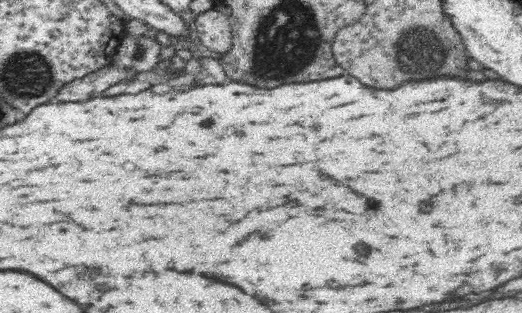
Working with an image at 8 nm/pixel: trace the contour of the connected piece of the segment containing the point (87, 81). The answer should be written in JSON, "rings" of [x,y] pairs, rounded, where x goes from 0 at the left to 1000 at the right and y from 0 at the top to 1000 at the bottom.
{"rings":[[[274,112],[239,115],[232,141],[224,147],[220,173],[205,211],[125,268],[107,310],[113,319],[125,319],[125,326],[159,326],[170,307],[182,307],[182,300],[197,294],[220,268],[251,259],[268,230],[285,230],[310,214],[314,204],[308,195],[308,153],[308,137],[299,121],[276,118]]]}

